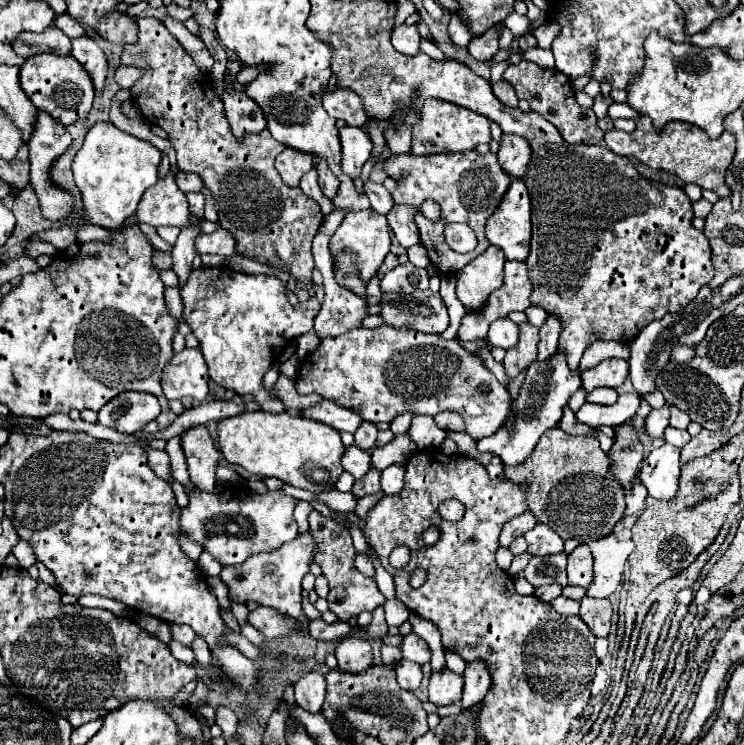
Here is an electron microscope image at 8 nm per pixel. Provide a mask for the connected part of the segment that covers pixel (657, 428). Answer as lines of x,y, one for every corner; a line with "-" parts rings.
668,406
650,412
650,416
646,418
646,430
652,438
660,438
664,434
664,428
668,426
668,416
670,416

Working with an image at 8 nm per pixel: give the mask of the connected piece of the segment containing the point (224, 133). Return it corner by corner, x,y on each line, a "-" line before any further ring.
142,16
138,18
138,28
140,28
138,42
132,46
124,46
122,64
146,70
146,74
130,88
134,102
140,106
140,112
146,116
146,120
160,126
168,134
168,142
176,150
178,168
200,174
204,184
212,190
212,196
216,198
216,204
218,204
220,226
230,230
236,236
238,250
246,258
252,258
258,262
266,262
272,266
280,262
284,264
280,268
288,270
296,280
310,284
312,268
314,268
312,238
316,236
320,224
324,222
324,216
320,212
320,206
314,200
306,198
300,188
284,186
280,174
276,172
274,160
284,150
284,144
276,142
272,134
268,134
268,130
246,136
242,142
238,142
230,132
228,122
224,120
224,108
214,94
212,78
198,70
194,60
186,54
180,42
168,32
164,22
152,16

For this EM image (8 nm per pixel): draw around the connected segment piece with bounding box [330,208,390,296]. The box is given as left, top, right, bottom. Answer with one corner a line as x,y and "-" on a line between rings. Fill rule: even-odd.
372,208
368,210
360,210
360,212
348,212
342,220
342,224
338,226
338,230
334,232
332,240
330,240
330,250
336,252
340,248
348,248
352,252
356,252
356,266
358,270
362,272
362,278
360,280
352,280
354,274
348,274
348,262
340,262
338,264
338,272
336,272
336,280
340,286
346,286
350,288
352,292
356,292
358,296
364,296
364,290
366,290
366,284
368,280
378,272
380,264
384,262
386,254
390,252
390,228
388,228
388,222
386,222
386,216
374,212
-
344,274
346,274
346,280
344,282

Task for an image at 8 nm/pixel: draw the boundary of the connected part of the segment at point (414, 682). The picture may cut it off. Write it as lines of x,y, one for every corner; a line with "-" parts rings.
400,660
396,666
396,678
398,678
398,684
400,688
404,690
414,690
420,686
420,680
422,680
422,668
416,666
416,662
404,662

